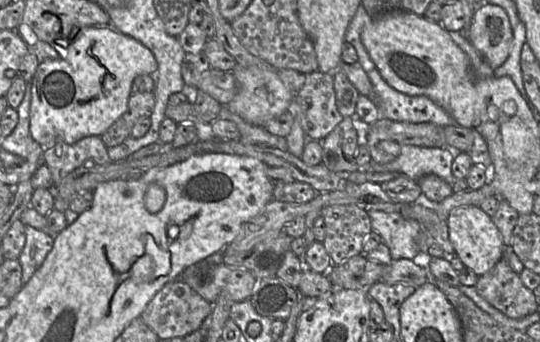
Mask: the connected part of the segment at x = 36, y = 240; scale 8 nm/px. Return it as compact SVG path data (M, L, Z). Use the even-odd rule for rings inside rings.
M25 225L26 243L18 258L22 267L22 283L25 285L42 265L54 246L54 237Z

